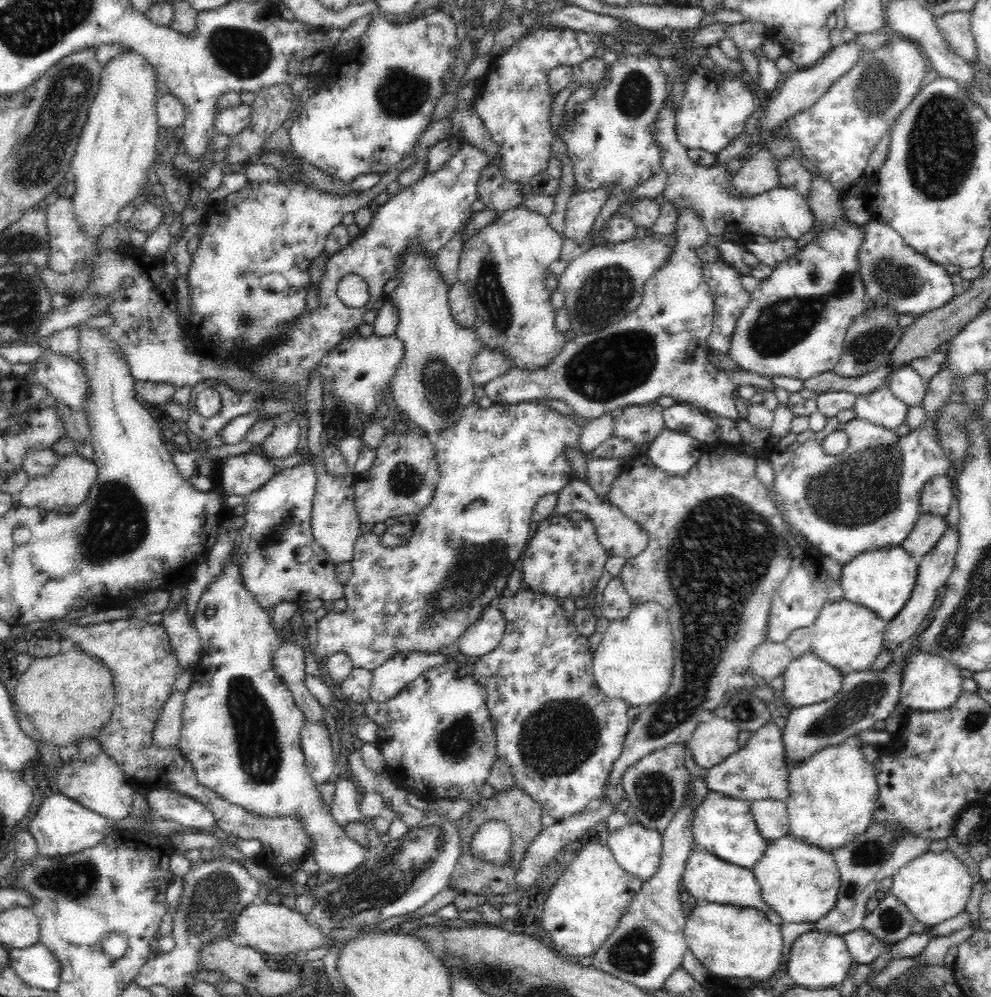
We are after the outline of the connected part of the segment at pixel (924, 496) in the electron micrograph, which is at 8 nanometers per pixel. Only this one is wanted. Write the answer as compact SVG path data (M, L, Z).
M947 474L932 476L920 490L920 508L922 513L946 517L954 498L952 478Z

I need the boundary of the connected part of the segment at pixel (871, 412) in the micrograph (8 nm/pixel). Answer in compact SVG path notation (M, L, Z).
M888 386L857 395L852 406L854 418L896 430L906 415L906 403L894 396Z

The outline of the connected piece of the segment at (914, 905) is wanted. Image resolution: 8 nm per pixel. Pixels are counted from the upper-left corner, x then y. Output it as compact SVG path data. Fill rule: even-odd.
M928 850L896 872L890 891L910 909L915 920L930 928L965 910L972 884L968 868L951 851Z

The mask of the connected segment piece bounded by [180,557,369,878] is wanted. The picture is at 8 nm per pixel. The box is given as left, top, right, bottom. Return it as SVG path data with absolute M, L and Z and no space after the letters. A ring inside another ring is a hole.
M234 557L228 570L215 579L216 582L212 582L207 592L204 592L195 614L194 625L202 649L201 658L191 671L193 678L190 688L184 694L181 753L190 761L198 782L220 795L225 802L260 817L298 819L310 839L310 854L319 866L319 874L340 878L360 866L369 855L335 821L331 807L324 805L318 784L305 765L299 738L306 718L297 707L293 692L275 670L274 659L284 640L272 626L270 612L260 607L243 586ZM211 606L215 613L212 616L205 615L205 610Z

